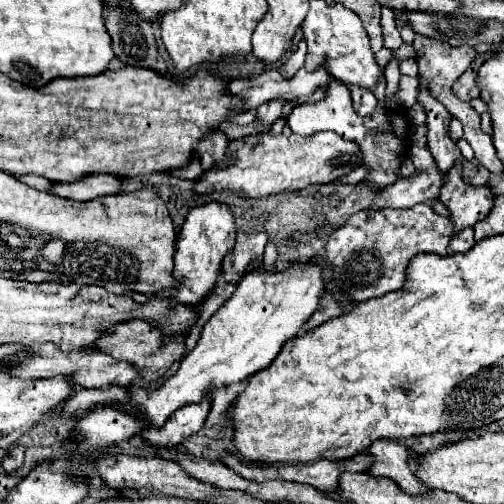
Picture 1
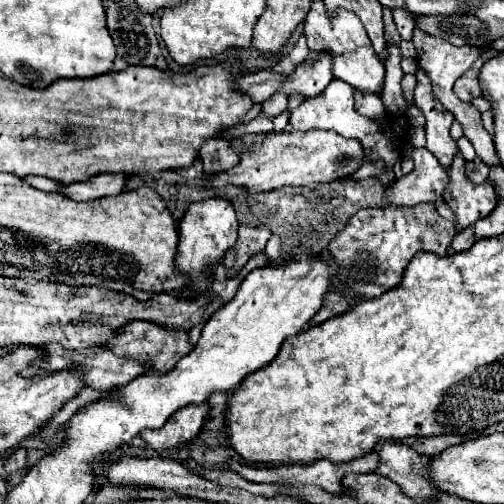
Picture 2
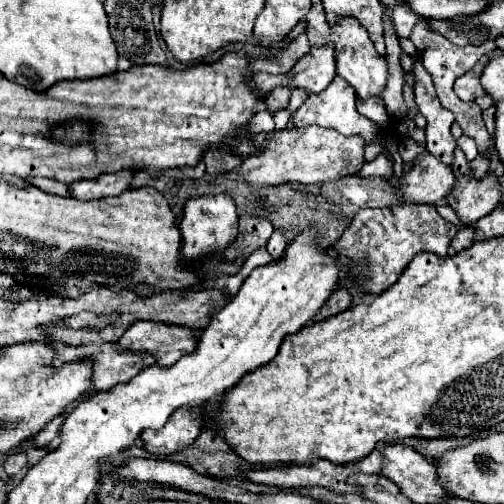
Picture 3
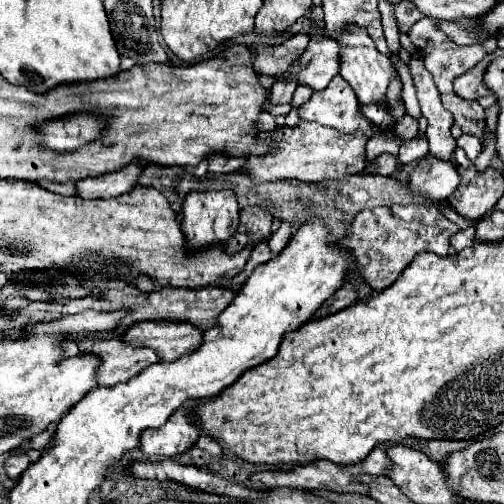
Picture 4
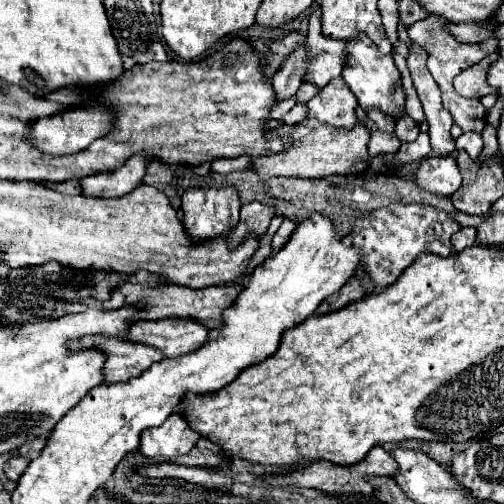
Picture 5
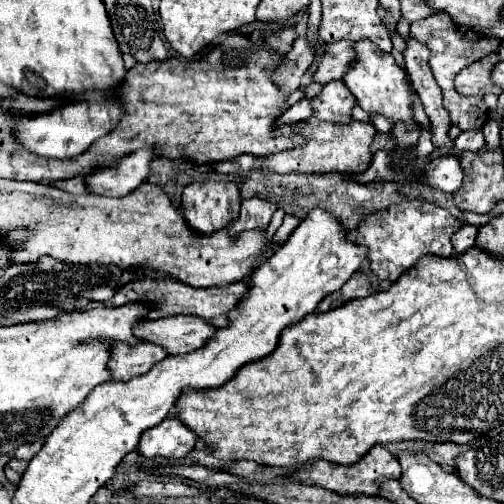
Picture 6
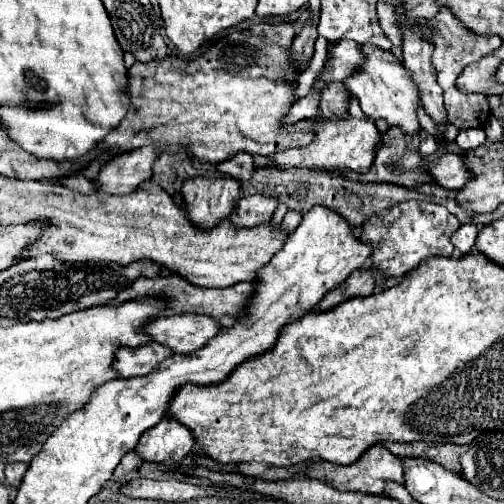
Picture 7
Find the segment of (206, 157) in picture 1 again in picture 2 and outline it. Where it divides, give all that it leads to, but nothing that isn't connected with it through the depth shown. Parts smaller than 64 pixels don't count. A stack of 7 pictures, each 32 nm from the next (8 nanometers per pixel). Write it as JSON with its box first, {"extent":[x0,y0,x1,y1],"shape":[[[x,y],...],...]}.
{"extent":[200,138,238,174],"shape":[[[212,138],[202,144],[200,160],[204,164],[206,174],[216,174],[234,166],[238,162],[238,154],[230,150],[228,138]]]}

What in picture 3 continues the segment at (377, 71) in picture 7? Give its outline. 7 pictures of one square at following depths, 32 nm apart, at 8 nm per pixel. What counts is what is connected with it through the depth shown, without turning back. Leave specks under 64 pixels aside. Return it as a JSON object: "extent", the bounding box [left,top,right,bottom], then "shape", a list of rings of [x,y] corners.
{"extent":[306,4,388,98],"shape":[[[312,4],[312,10],[306,16],[306,36],[310,46],[324,46],[332,44],[336,50],[336,76],[344,78],[360,98],[380,96],[386,86],[388,66],[386,58],[374,50],[372,40],[368,38],[366,28],[354,16],[342,16],[334,26],[328,24],[322,4]]]}

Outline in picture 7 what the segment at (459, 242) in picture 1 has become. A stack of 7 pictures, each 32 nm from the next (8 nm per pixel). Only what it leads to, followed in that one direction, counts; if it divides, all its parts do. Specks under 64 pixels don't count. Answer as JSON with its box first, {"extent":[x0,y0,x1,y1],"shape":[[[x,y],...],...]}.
{"extent":[452,224,478,252],"shape":[[[462,224],[454,234],[452,234],[452,244],[462,252],[470,252],[474,248],[474,242],[476,242],[476,236],[478,236],[478,226],[474,224]]]}

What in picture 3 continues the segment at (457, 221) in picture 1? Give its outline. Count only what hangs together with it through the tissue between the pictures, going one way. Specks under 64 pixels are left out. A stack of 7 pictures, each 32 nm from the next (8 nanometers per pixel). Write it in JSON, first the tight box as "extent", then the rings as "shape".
{"extent":[446,148,502,226],"shape":[[[460,148],[456,150],[452,160],[452,172],[456,176],[456,184],[446,200],[464,226],[472,226],[478,218],[486,216],[500,204],[502,194],[498,180],[488,174],[484,180],[476,182]]]}

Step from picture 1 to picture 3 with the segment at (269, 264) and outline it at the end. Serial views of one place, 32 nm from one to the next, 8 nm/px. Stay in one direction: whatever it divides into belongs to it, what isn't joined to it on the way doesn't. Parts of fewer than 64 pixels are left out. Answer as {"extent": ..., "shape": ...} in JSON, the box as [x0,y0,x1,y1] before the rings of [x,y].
{"extent":[266,232,286,260],"shape":[[[274,232],[272,238],[270,238],[268,244],[266,244],[266,250],[268,250],[270,256],[276,260],[276,258],[280,258],[280,256],[284,254],[284,248],[286,248],[286,238],[284,238],[284,234],[282,234],[282,232]]]}

